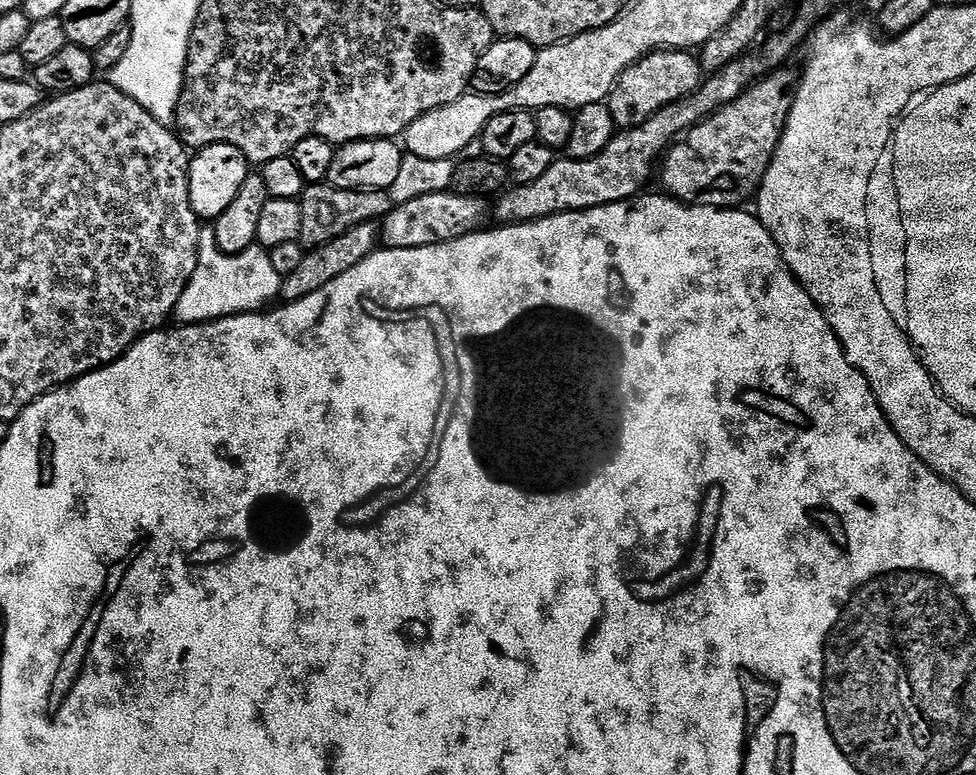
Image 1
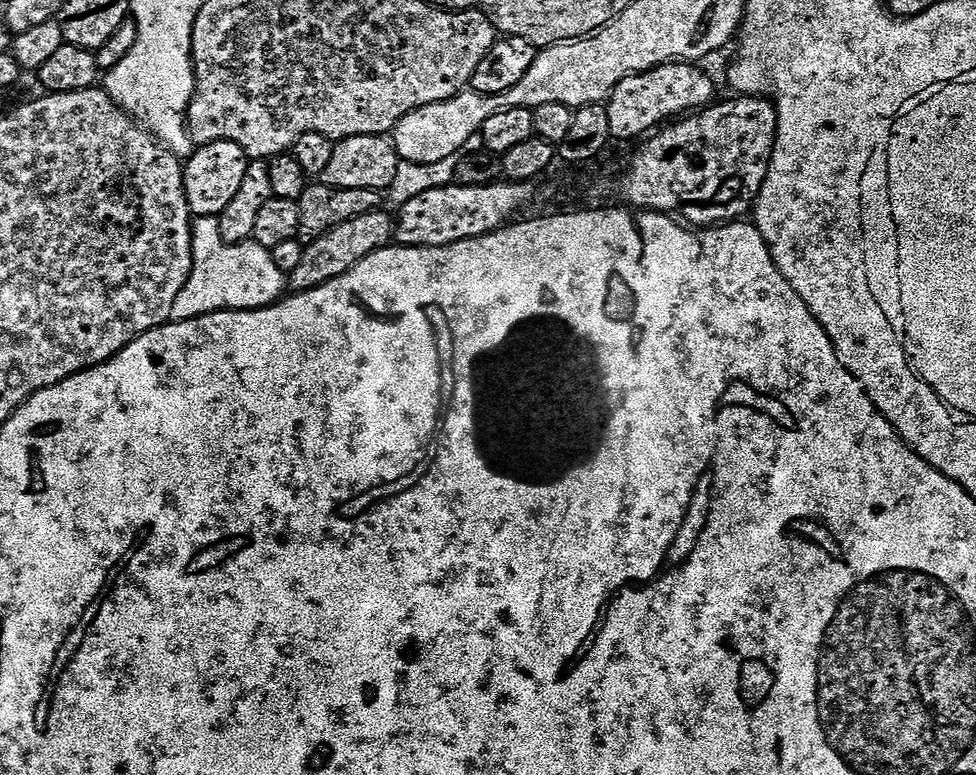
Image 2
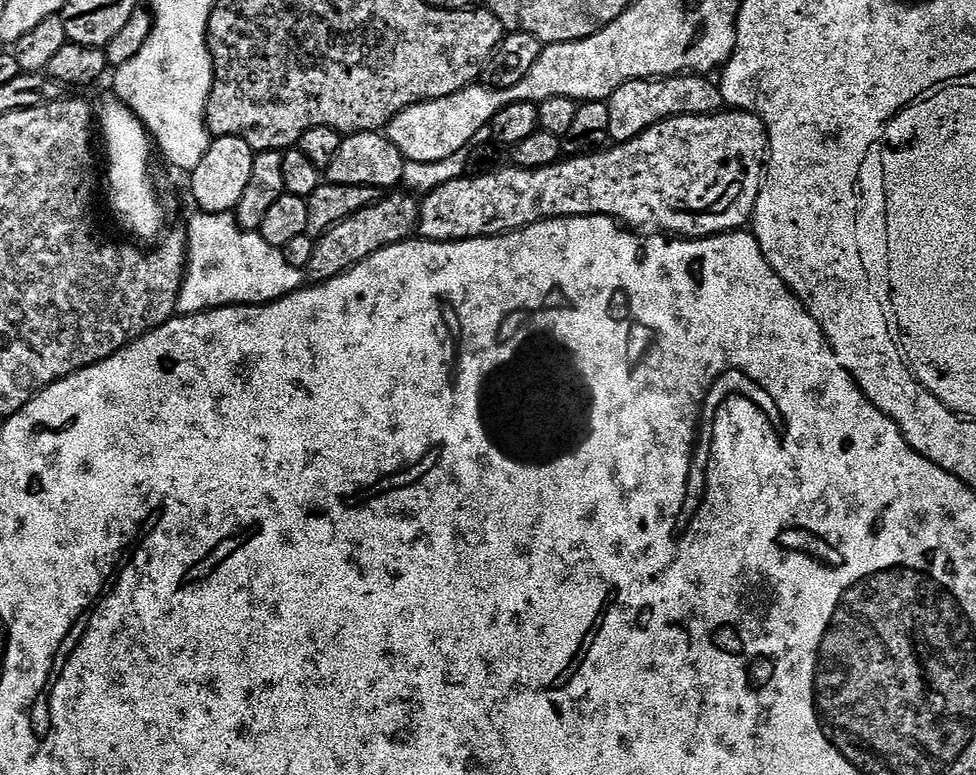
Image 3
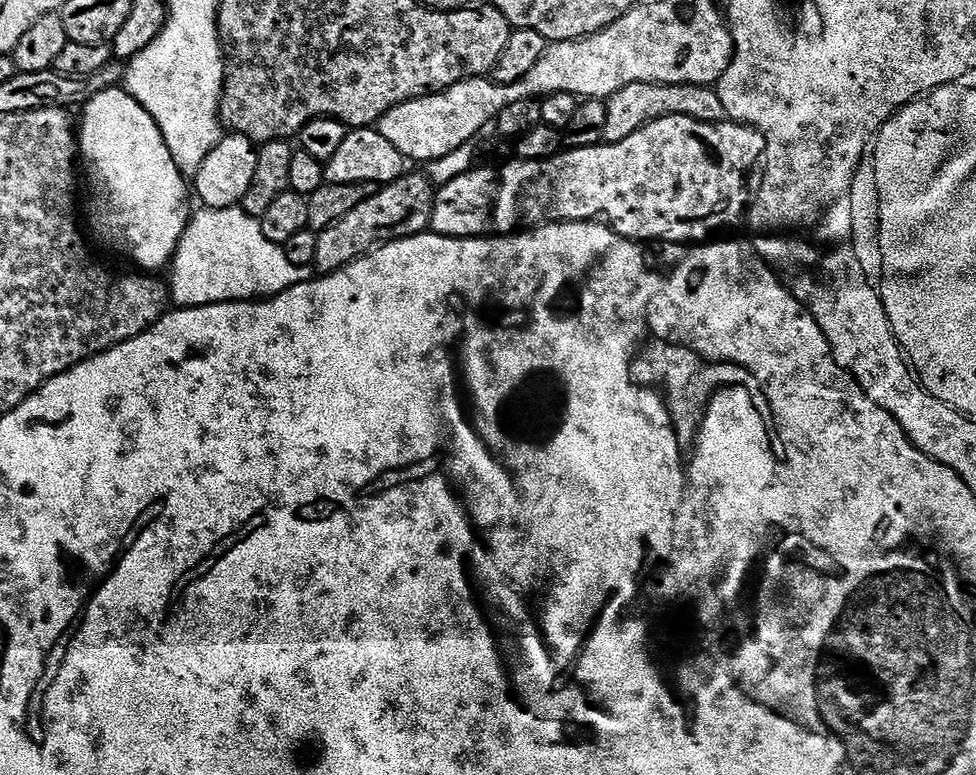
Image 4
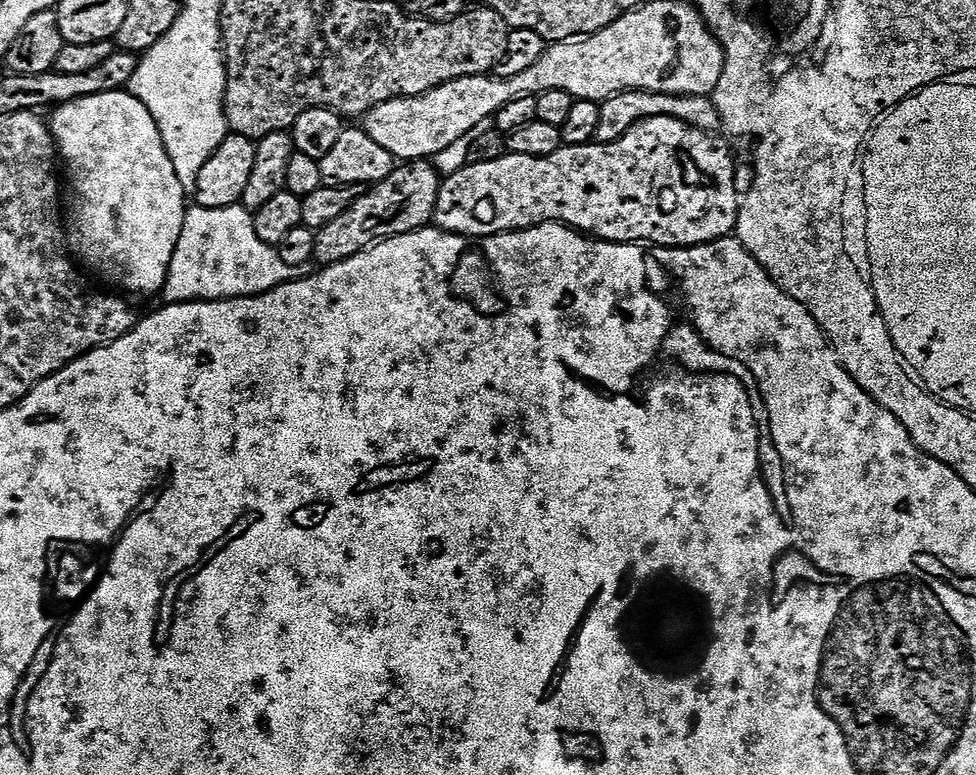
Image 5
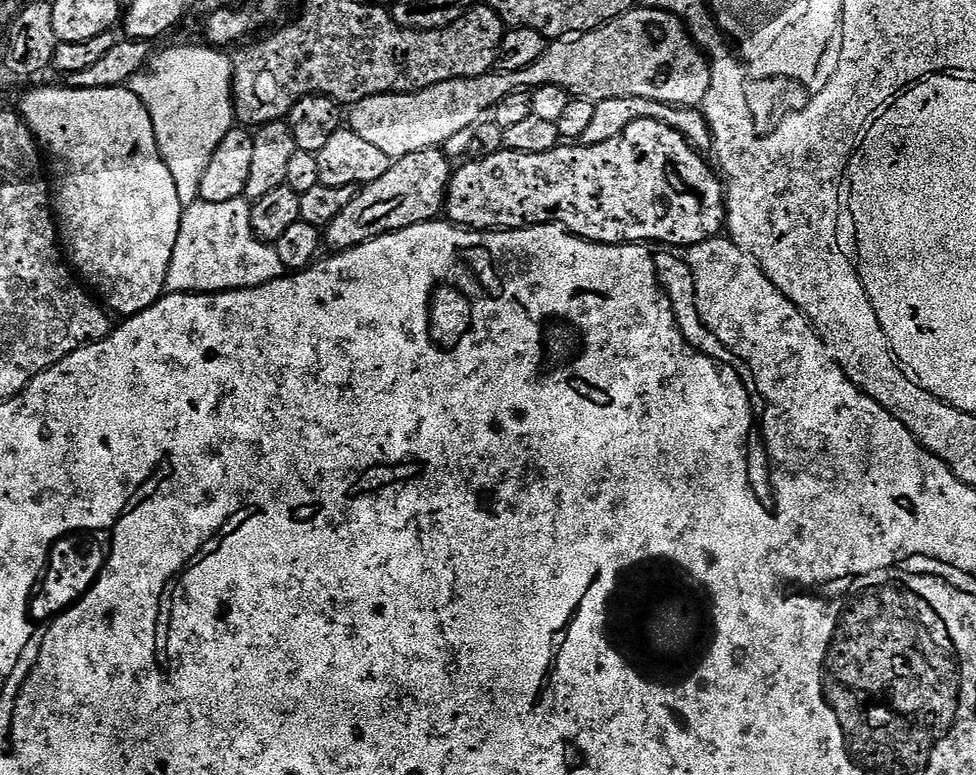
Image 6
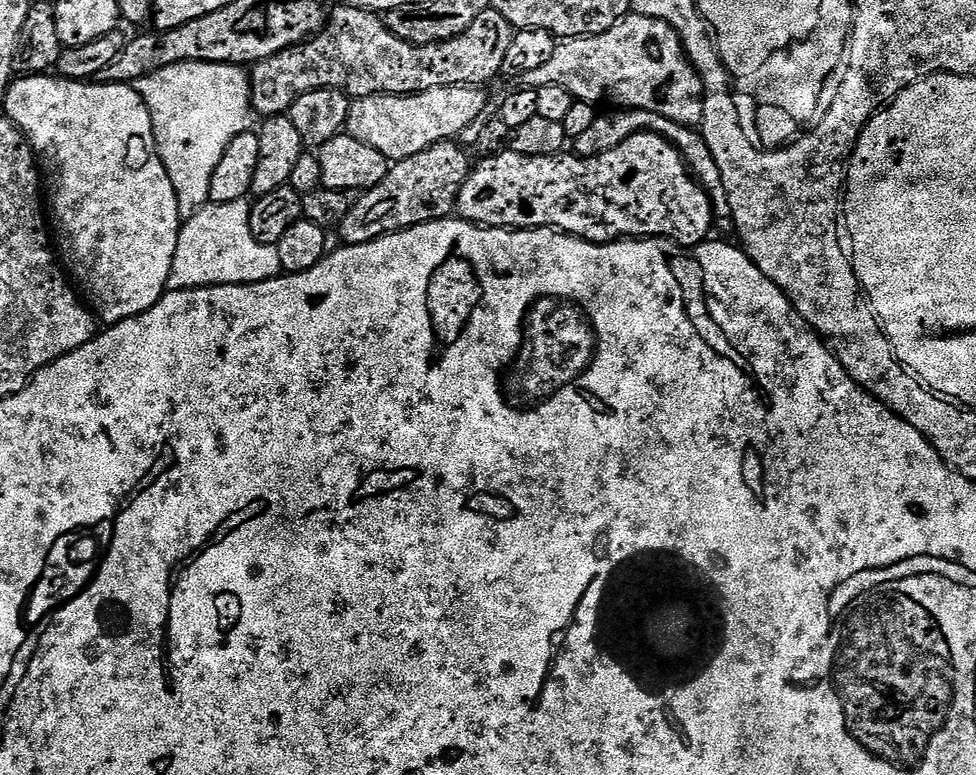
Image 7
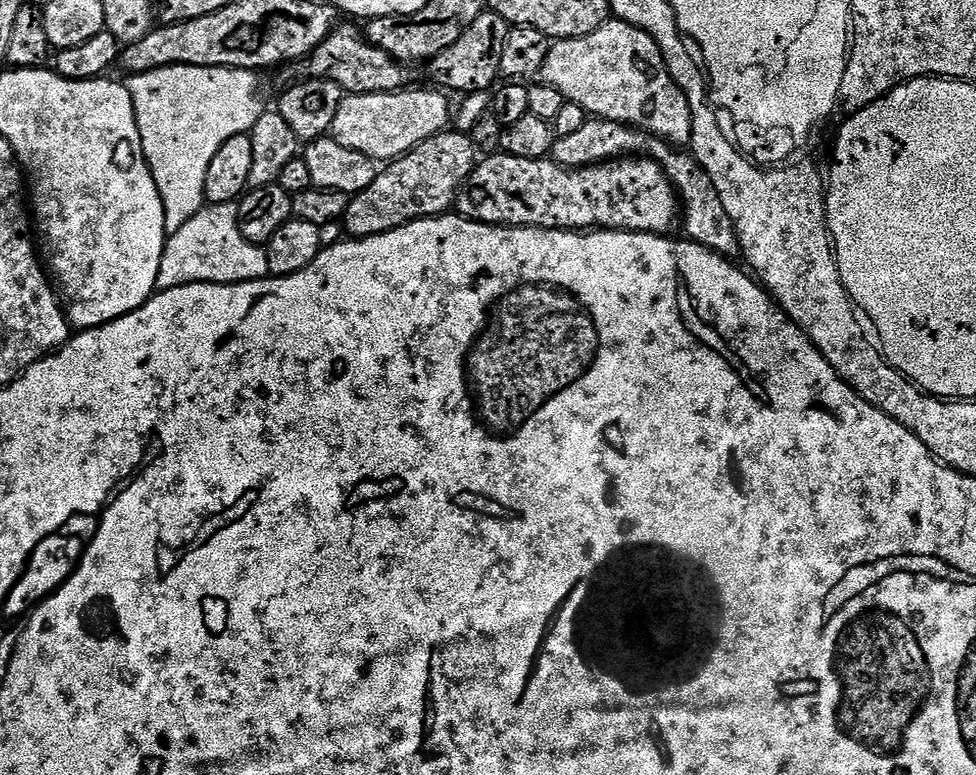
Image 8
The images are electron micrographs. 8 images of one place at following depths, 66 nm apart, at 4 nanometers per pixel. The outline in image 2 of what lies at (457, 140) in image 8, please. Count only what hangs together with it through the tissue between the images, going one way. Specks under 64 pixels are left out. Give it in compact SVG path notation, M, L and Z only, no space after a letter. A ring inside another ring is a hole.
M384 210L370 214L362 214L358 218L350 218L350 222L342 222L342 226L334 226L324 236L304 244L302 262L290 274L290 288L293 293L309 292L342 274L346 274L362 258L374 254L378 250L389 247L394 240L394 220Z

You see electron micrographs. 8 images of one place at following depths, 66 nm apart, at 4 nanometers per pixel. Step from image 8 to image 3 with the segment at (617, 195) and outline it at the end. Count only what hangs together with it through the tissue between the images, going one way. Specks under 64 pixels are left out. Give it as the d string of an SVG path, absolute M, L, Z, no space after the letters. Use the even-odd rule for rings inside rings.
M721 110L710 116L671 116L652 128L647 128L632 140L624 144L616 144L607 150L596 150L591 154L561 159L559 164L551 164L538 170L526 170L515 166L501 166L495 172L487 172L481 176L465 174L461 178L438 186L433 192L420 200L420 217L416 227L419 235L425 240L479 240L485 236L503 236L505 232L514 232L517 228L528 228L531 224L545 218L563 218L566 216L611 216L613 220L632 230L659 230L664 234L675 234L680 238L703 238L715 236L722 232L734 232L743 229L752 219L752 211L758 202L758 194L762 177L766 171L768 155L768 131L764 120L754 112L739 110Z

